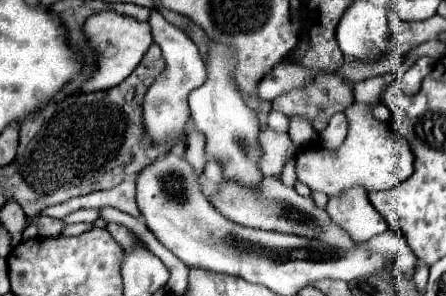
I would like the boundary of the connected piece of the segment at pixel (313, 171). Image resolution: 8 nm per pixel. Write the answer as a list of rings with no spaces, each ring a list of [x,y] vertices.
[[[352,104],[346,110],[346,116],[348,116],[350,128],[348,128],[346,140],[340,144],[338,150],[326,150],[322,146],[308,146],[308,148],[300,150],[300,154],[296,156],[296,178],[298,178],[298,182],[306,184],[312,192],[324,192],[326,196],[338,196],[344,190],[354,188],[354,186],[362,186],[368,192],[374,192],[374,190],[390,190],[390,188],[398,186],[400,182],[404,182],[412,174],[412,170],[414,170],[412,168],[414,156],[412,156],[410,146],[404,140],[400,140],[392,132],[392,128],[388,124],[384,124],[384,122],[380,122],[380,120],[376,120],[372,116],[372,106]]]

